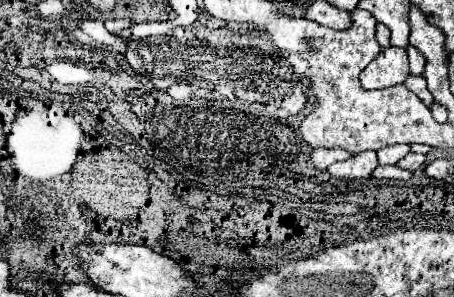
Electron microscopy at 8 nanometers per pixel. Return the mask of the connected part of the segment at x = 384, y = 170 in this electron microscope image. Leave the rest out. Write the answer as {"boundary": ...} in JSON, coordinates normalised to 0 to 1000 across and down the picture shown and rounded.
{"boundary":[[[833,556],[833,562],[824,569],[819,589],[824,589],[824,596],[846,596],[846,603],[881,603],[881,609],[899,609],[907,582],[903,582],[903,576],[890,576],[890,569],[881,569],[881,562],[872,562],[872,556],[855,556],[855,562]]]}

